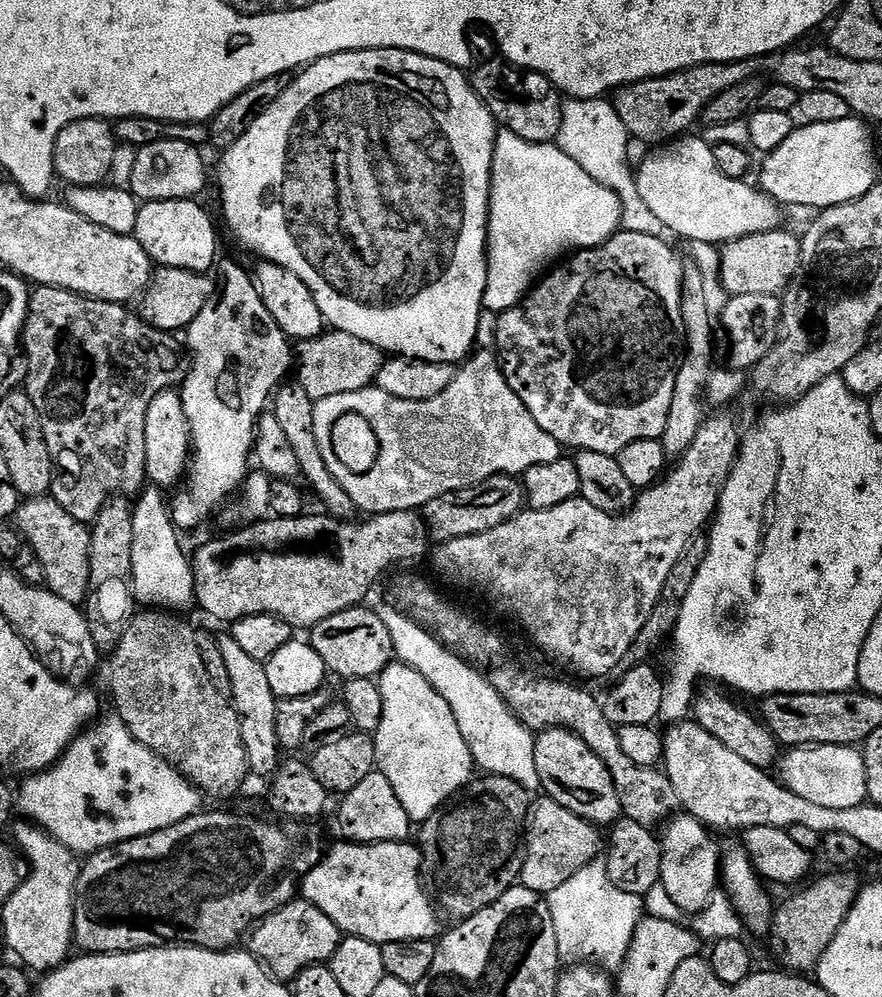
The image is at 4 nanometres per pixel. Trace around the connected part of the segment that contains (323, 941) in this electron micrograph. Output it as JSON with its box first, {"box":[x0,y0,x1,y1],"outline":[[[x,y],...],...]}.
{"box":[250,898,342,981],"outline":[[[297,898],[282,906],[274,914],[260,921],[251,929],[252,945],[250,951],[277,980],[295,981],[296,975],[315,964],[331,961],[334,950],[338,950],[342,933],[318,906],[308,900]]]}

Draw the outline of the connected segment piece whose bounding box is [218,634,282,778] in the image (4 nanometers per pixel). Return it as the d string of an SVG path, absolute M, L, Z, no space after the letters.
M224 634L224 637L221 635L218 643L222 650L222 658L230 670L230 686L232 687L230 699L236 713L240 716L242 742L246 746L248 767L255 775L257 772L264 778L271 777L282 756L282 749L278 742L278 726L276 725L278 697L270 686L270 678L261 661L250 658L250 654L246 654L246 650L242 650L242 646L238 646L238 642L234 640L231 634Z

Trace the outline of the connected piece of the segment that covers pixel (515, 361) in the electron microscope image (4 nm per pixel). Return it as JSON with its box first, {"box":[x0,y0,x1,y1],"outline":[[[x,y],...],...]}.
{"box":[494,231,686,457],"outline":[[[617,231],[615,236],[610,237],[605,244],[599,244],[597,248],[585,248],[569,255],[563,263],[553,267],[519,304],[495,317],[494,348],[502,357],[504,377],[506,382],[510,382],[510,390],[514,390],[518,398],[522,398],[522,406],[530,410],[534,422],[538,422],[538,426],[542,426],[542,430],[546,430],[546,434],[550,434],[550,438],[557,440],[565,449],[617,457],[622,450],[626,450],[626,446],[630,446],[630,442],[660,440],[663,437],[666,417],[670,415],[670,402],[674,398],[676,370],[686,348],[682,322],[684,264],[681,264],[677,254],[663,240],[663,237],[656,235]]]}

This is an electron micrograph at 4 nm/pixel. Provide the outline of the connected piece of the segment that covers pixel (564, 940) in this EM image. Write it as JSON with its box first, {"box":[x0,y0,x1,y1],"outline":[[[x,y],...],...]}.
{"box":[546,859,646,970],"outline":[[[607,859],[591,860],[574,878],[566,878],[558,890],[547,893],[546,899],[550,918],[554,918],[554,934],[558,934],[561,961],[591,962],[604,970],[623,966],[638,924],[646,916],[644,898],[626,894],[610,882]]]}

